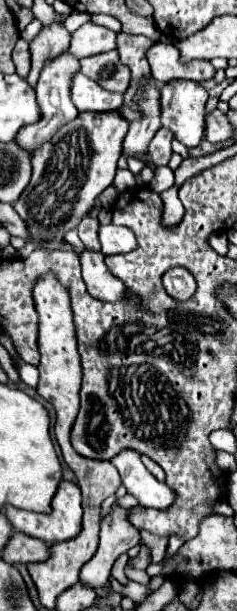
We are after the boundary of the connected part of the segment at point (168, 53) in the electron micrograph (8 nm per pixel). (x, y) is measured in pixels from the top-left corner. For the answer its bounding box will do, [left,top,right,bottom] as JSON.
[146,42,214,84]

